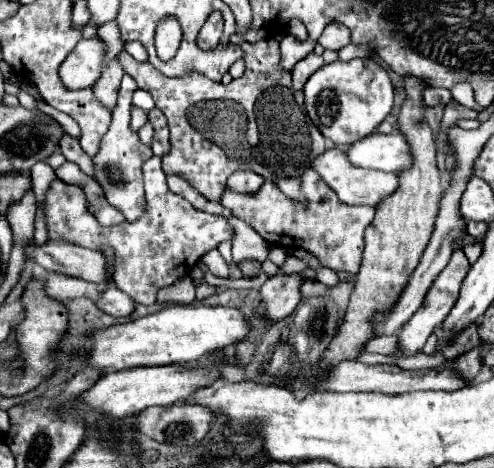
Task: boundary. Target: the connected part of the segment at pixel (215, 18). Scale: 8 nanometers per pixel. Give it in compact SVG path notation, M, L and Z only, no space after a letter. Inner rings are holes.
M214 12L206 24L202 26L200 30L200 36L198 36L198 42L202 42L202 48L204 50L212 50L218 46L220 42L220 30L222 30L222 18L218 12Z

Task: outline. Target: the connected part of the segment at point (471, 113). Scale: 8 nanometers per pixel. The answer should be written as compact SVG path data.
M450 100L450 102L448 102L448 106L444 108L442 128L446 130L448 126L456 124L456 120L460 120L460 118L476 118L476 116L478 116L478 112L476 112L476 110L472 110L472 108L466 108L466 106L462 106L462 104L458 104L458 102Z

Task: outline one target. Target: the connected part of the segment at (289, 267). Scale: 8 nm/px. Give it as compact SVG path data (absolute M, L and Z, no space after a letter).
M286 256L286 262L284 262L284 266L280 266L280 270L288 272L288 274L292 274L292 272L304 272L306 264L302 260L294 258L294 256Z

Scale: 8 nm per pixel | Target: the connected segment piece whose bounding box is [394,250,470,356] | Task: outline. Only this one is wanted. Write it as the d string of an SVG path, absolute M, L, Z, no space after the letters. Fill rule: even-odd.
M454 250L454 252L452 252L452 258L450 258L450 262L448 262L448 266L440 272L440 276L434 280L432 288L428 290L426 300L424 300L424 306L420 306L420 310L402 326L402 332L400 332L400 350L396 350L394 356L416 354L416 352L422 350L422 346L426 344L428 336L446 320L448 312L450 312L452 306L456 304L458 292L460 292L462 280L464 280L466 274L468 274L468 268L470 268L470 262L468 262L468 258L464 256L464 252L462 252L462 250Z

